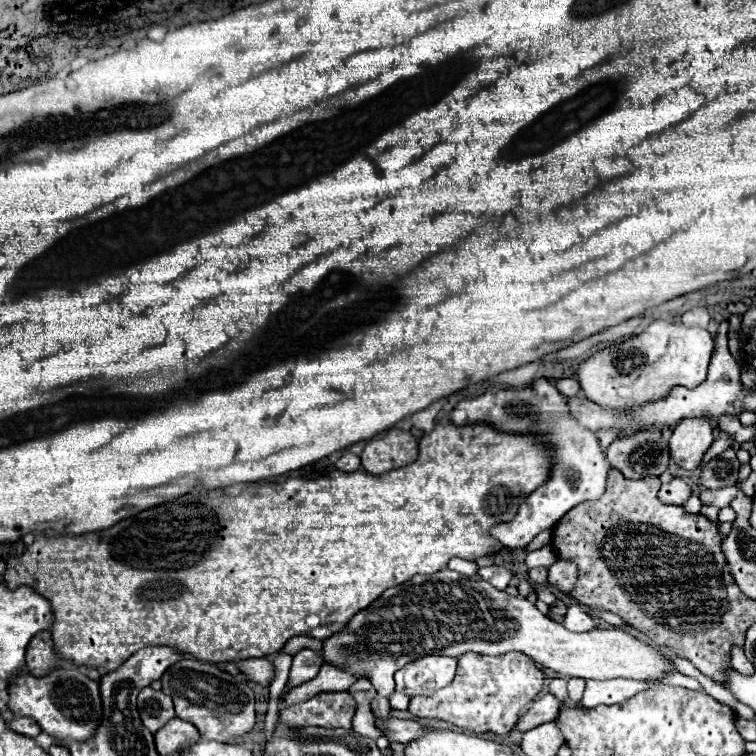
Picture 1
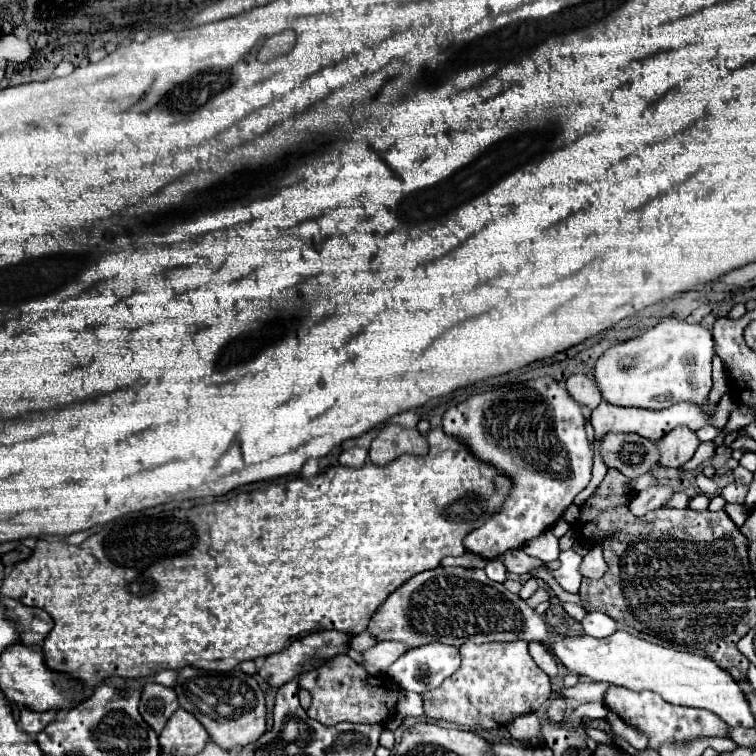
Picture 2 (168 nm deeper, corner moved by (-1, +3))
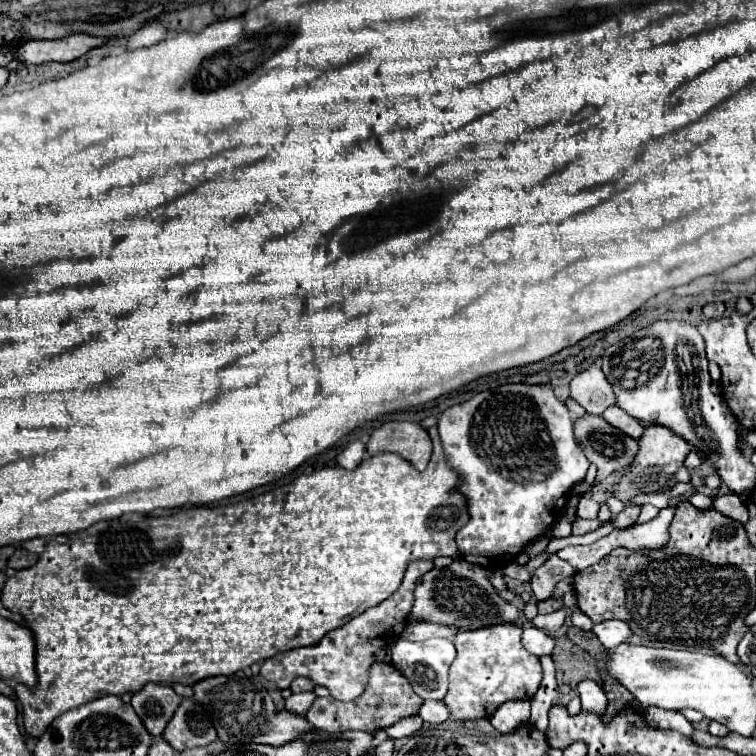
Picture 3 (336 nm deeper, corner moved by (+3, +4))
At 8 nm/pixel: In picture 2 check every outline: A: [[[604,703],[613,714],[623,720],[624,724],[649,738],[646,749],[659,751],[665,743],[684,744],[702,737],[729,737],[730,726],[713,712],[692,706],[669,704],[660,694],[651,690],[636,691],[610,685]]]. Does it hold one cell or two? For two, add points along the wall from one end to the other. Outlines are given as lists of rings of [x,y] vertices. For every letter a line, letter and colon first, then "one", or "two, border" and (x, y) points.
A: one

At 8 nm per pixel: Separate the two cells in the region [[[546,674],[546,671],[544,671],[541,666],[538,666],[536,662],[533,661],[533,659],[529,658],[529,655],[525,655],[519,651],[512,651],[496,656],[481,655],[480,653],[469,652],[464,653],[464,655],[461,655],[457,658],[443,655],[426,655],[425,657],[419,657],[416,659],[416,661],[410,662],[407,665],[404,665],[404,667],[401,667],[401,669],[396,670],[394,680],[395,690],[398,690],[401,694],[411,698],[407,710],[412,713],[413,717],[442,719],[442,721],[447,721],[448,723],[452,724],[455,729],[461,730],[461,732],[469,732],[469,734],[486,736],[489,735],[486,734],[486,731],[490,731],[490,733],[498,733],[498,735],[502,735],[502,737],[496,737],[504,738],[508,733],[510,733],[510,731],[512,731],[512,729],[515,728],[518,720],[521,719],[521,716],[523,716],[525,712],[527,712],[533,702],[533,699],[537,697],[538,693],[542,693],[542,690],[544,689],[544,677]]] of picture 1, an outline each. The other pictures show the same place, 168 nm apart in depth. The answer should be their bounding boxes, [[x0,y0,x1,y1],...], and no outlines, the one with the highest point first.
[[407,651,546,738],[394,655,457,697]]

